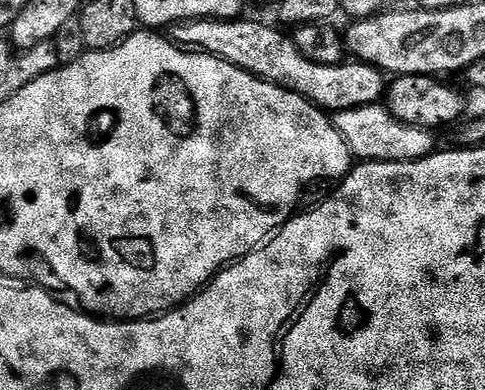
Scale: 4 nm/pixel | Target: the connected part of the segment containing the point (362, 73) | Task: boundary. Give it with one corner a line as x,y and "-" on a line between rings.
245,19
187,20
184,24
172,25
171,39
174,45
188,51
218,56
261,80
270,80
280,88
291,90
326,114
375,104
386,95
386,73
374,64
342,62
335,66
319,66
319,62
311,62
311,58
299,54
299,46
295,46
292,35
284,36
280,27
272,28
269,24

